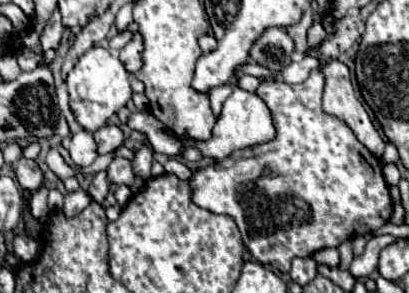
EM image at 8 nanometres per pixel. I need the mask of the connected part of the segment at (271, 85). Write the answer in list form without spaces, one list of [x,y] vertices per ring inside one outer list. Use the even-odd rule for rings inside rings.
[[[311,70],[309,78],[301,84],[285,84],[285,82],[279,82],[279,80],[263,80],[261,86],[257,88],[257,94],[265,100],[265,104],[269,106],[271,114],[273,114],[273,124],[275,124],[275,130],[277,130],[277,136],[263,144],[263,146],[255,146],[251,150],[239,150],[235,154],[231,154],[229,158],[225,160],[219,160],[199,172],[193,174],[193,178],[189,180],[191,188],[193,188],[193,202],[205,210],[211,210],[215,214],[227,214],[235,220],[235,224],[239,226],[239,232],[241,232],[241,238],[243,238],[243,244],[247,246],[247,250],[251,252],[251,256],[255,260],[259,260],[261,264],[269,264],[273,268],[277,268],[279,272],[289,272],[291,268],[291,260],[295,256],[311,256],[313,252],[321,250],[321,248],[337,248],[341,242],[349,240],[349,238],[355,238],[355,236],[363,236],[363,234],[371,234],[375,232],[377,228],[381,228],[389,218],[391,218],[391,212],[393,212],[393,200],[391,200],[391,194],[389,194],[389,186],[385,184],[383,180],[383,172],[381,172],[381,164],[379,160],[355,138],[353,130],[339,118],[327,114],[321,106],[321,98],[323,98],[323,74],[321,70]]]

